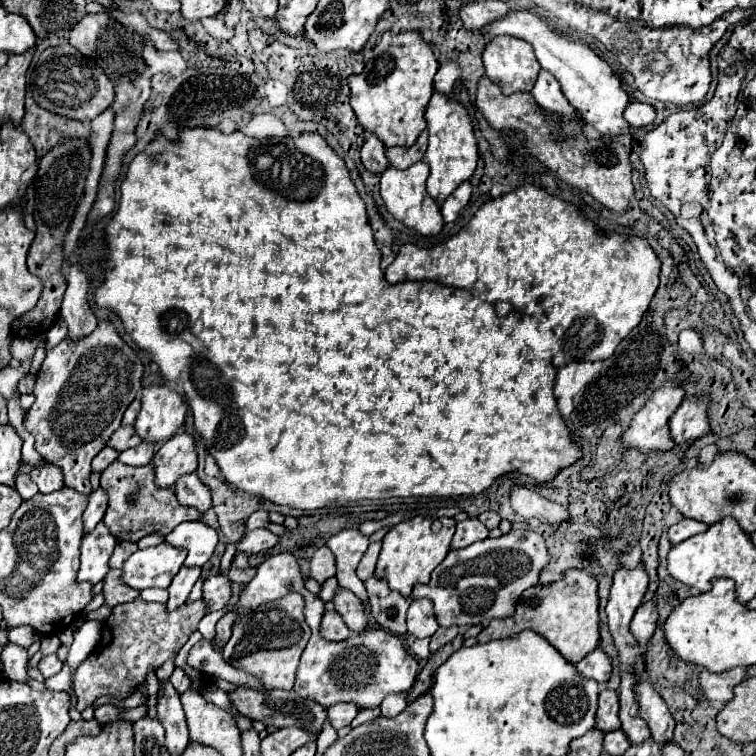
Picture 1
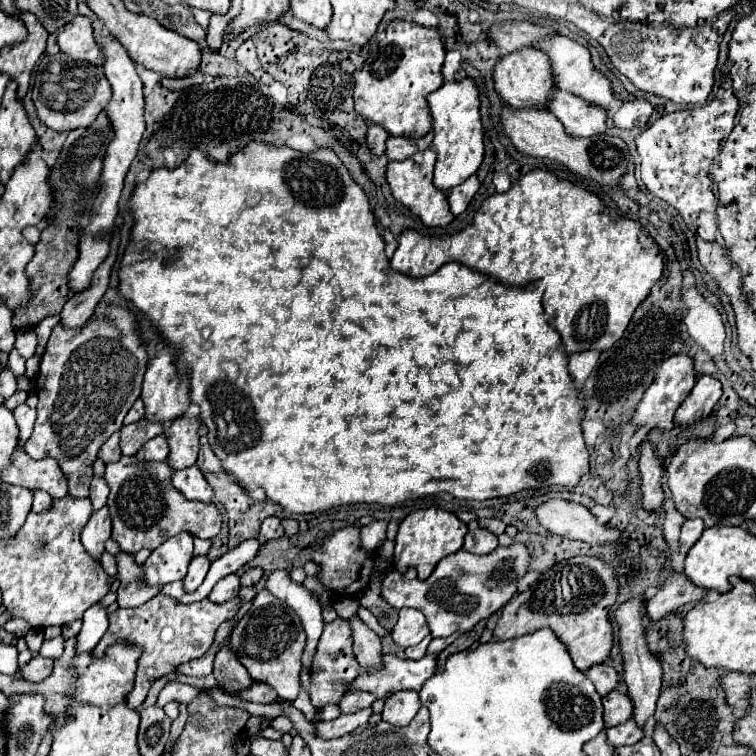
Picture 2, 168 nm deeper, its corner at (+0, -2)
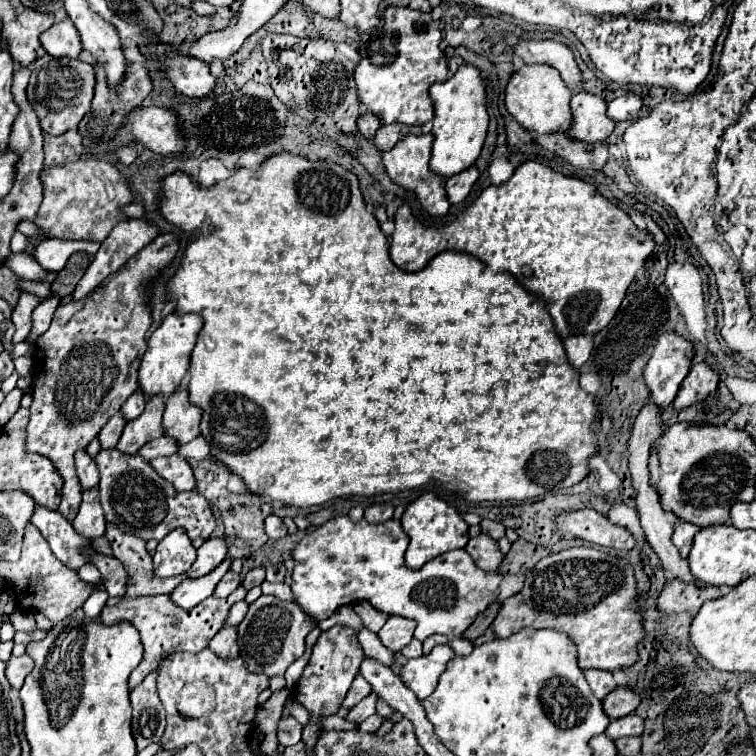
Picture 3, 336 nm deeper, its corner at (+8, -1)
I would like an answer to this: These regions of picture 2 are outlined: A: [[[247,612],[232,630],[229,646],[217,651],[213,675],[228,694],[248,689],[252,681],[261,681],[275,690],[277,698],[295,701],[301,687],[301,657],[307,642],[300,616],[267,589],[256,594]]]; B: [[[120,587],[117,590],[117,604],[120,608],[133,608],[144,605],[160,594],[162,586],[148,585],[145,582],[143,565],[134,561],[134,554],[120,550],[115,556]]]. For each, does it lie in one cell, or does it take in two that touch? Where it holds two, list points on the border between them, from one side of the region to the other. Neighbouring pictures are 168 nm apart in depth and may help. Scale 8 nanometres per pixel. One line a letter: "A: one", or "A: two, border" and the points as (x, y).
A: two, border (229, 645), (240, 663), (252, 680)
B: one

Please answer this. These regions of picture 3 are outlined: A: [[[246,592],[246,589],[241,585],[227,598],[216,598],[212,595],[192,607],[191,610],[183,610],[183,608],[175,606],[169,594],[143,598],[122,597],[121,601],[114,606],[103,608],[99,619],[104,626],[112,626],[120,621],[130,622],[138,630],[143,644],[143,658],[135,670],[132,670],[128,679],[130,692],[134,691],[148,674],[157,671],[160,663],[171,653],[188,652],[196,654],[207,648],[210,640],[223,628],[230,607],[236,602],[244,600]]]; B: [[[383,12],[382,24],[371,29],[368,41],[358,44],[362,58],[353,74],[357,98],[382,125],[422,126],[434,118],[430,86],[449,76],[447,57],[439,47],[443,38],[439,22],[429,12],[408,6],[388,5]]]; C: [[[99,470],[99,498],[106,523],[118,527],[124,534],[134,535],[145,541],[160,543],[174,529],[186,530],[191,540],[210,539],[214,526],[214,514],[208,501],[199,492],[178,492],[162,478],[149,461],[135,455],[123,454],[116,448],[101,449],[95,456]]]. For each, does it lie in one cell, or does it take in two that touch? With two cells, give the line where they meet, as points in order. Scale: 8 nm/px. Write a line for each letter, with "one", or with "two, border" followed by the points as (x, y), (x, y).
A: one
B: one
C: one

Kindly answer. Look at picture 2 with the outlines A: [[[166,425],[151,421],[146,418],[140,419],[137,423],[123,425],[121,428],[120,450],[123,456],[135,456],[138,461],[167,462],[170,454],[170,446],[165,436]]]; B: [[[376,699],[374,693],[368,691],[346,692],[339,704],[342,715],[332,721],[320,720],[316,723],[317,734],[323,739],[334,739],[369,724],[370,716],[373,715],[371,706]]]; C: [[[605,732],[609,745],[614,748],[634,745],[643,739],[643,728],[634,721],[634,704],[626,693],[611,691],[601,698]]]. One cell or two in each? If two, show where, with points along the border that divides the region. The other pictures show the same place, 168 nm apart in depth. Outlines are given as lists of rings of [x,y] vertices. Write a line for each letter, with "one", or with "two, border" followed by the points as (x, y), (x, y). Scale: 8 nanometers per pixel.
A: two, border (164, 434), (150, 439), (135, 456)
B: two, border (370, 707), (356, 710), (342, 714)
C: two, border (632, 718), (618, 724), (605, 728)

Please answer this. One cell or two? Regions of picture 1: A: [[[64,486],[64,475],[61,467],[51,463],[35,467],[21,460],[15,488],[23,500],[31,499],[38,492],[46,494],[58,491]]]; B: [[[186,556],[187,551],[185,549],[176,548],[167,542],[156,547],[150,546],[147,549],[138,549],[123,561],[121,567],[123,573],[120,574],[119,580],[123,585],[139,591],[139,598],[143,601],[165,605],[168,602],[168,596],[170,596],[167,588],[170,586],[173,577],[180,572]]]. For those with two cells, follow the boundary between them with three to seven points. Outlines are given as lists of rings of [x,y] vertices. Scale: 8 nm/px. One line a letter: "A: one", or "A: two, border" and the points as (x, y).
A: two, border (18, 474), (26, 471), (39, 491)
B: two, border (166, 589), (151, 586), (149, 588), (142, 588), (139, 591)

